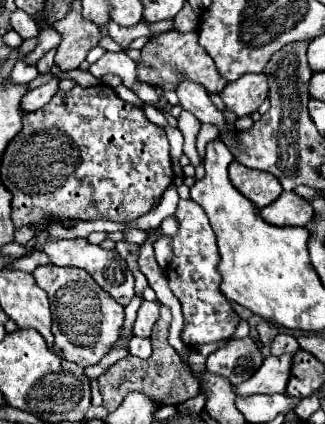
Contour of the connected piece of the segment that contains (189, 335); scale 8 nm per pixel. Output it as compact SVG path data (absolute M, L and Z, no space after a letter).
M188 199L178 203L174 219L178 221L178 231L170 237L170 247L174 257L166 267L166 277L172 293L178 297L182 305L182 313L184 313L182 341L188 347L196 347L204 343L230 339L238 327L240 317L232 309L230 301L224 299L224 295L220 295L218 289L220 275L216 271L216 263L220 261L220 255L216 247L216 235L208 223L208 217L204 215L200 205Z

